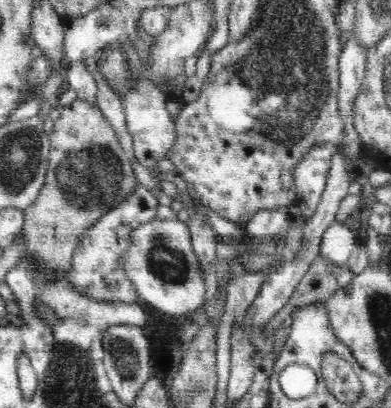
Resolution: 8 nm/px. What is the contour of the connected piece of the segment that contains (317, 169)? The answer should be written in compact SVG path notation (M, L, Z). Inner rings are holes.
M331 143L315 145L293 168L293 184L297 195L295 205L307 218L315 214L325 191L331 158L336 148L337 146Z

